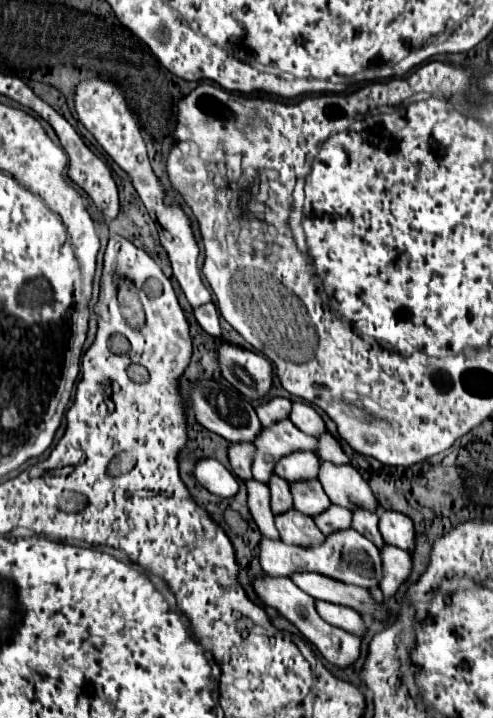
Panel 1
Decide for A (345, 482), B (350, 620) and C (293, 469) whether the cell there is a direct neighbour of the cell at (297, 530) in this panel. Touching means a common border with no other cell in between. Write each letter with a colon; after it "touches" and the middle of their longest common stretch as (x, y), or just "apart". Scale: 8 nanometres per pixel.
A: apart
B: apart
C: apart

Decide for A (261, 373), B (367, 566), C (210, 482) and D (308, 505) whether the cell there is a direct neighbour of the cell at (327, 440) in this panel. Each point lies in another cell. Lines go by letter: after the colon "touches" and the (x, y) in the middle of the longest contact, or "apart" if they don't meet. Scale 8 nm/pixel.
A: apart
B: apart
C: apart
D: apart

